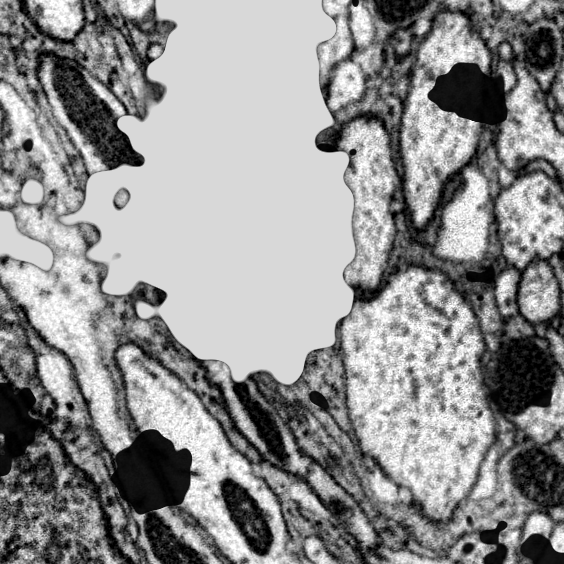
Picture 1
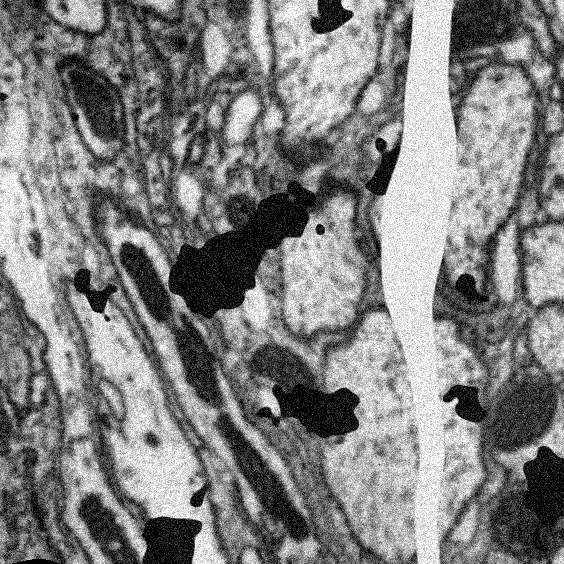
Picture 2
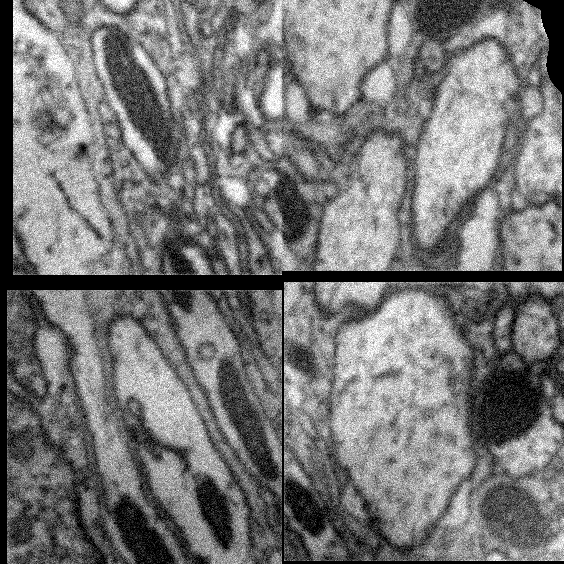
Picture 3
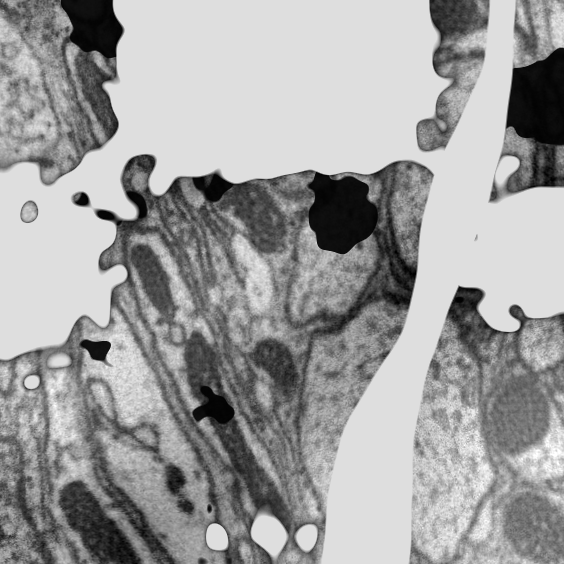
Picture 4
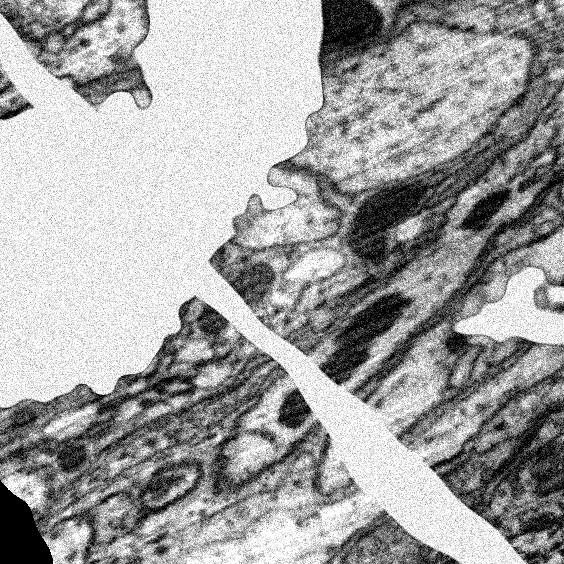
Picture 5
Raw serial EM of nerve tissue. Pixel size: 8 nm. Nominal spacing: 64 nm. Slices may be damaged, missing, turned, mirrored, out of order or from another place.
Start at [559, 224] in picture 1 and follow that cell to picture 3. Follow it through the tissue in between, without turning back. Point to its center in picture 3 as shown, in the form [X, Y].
[540, 249]

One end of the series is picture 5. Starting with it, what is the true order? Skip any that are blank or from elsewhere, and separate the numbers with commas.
5, 2, 4, 3, 1

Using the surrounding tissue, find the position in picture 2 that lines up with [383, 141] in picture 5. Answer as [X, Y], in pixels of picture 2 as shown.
[368, 413]

